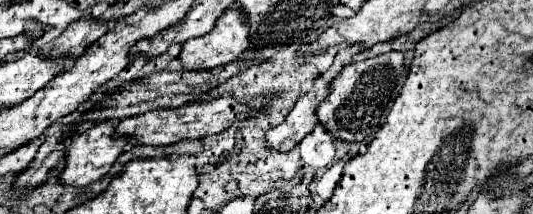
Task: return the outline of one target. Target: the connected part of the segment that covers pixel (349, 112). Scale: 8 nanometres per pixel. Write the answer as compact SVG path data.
M387 52L345 66L341 78L331 84L331 94L317 108L319 122L339 140L345 142L373 140L377 130L385 124L385 118L407 78L403 60L405 60L403 52Z

